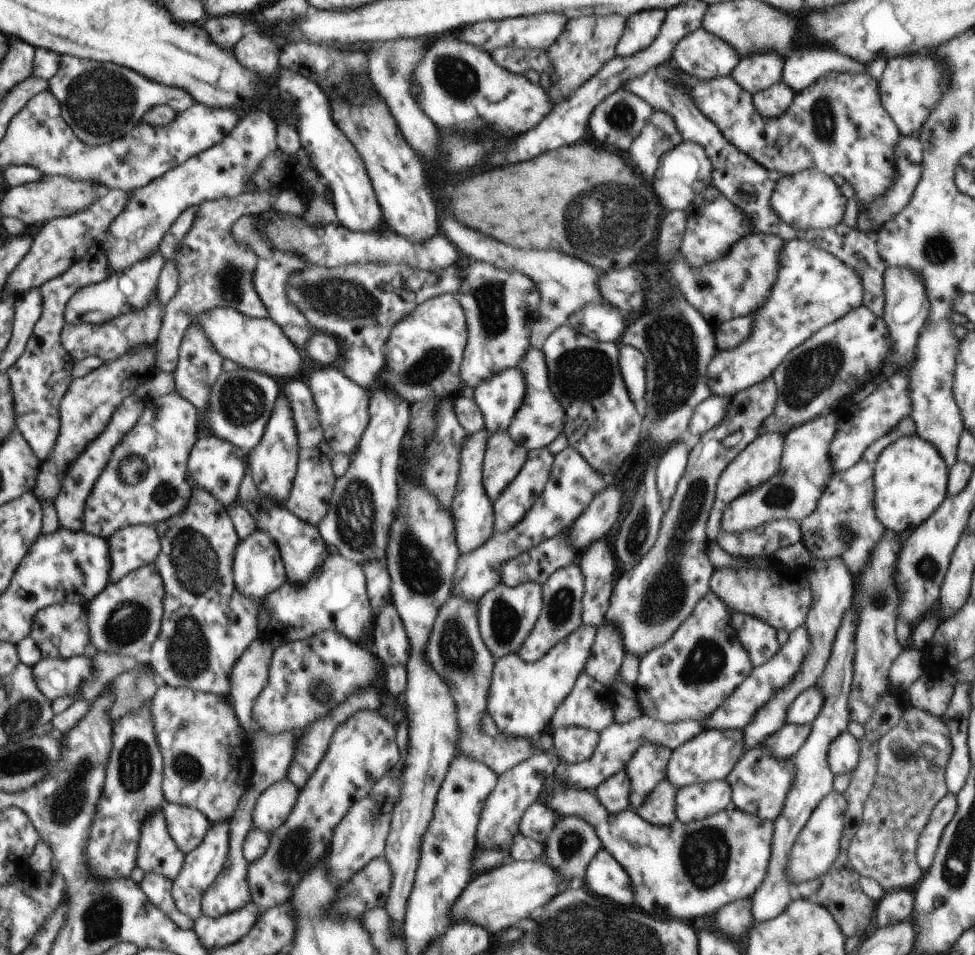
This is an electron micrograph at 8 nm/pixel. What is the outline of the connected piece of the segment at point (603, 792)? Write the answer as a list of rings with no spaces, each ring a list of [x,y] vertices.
[[[626,769],[618,771],[596,788],[598,798],[608,812],[617,813],[631,808],[631,780]]]

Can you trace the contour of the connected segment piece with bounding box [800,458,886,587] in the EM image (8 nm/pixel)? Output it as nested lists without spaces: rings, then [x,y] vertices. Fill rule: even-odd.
[[[863,458],[860,459],[858,464],[844,472],[835,471],[823,495],[817,502],[815,511],[800,522],[801,541],[804,543],[804,546],[817,559],[842,559],[853,578],[853,587],[854,583],[858,583],[861,580],[861,574],[871,566],[870,562],[873,558],[873,552],[877,548],[877,544],[885,536],[886,528],[878,520],[875,513],[873,476],[873,468]]]

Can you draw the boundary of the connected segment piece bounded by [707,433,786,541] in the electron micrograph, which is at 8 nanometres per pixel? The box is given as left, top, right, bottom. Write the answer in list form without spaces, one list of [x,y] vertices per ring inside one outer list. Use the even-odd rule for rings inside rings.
[[[764,433],[758,435],[740,454],[728,464],[717,482],[717,491],[712,510],[707,520],[708,540],[714,541],[721,533],[721,518],[725,508],[732,500],[737,499],[741,494],[749,490],[756,489],[762,483],[770,480],[779,469],[783,448],[785,446],[785,436],[782,433]]]

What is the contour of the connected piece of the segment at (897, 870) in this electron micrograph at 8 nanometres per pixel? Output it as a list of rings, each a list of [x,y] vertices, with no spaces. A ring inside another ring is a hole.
[[[908,707],[898,724],[879,740],[877,775],[865,802],[863,819],[851,840],[848,856],[851,865],[862,877],[872,877],[883,889],[911,889],[923,871],[917,861],[917,840],[930,820],[933,808],[949,792],[945,772],[951,755],[951,734],[941,717],[918,707]]]

